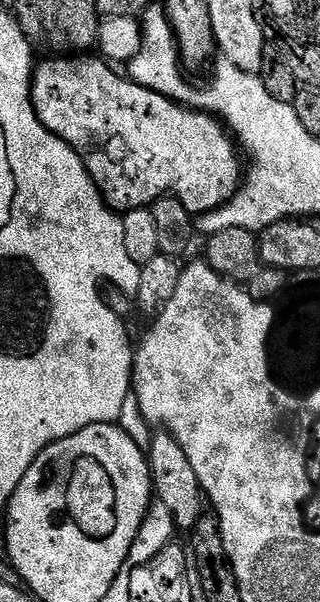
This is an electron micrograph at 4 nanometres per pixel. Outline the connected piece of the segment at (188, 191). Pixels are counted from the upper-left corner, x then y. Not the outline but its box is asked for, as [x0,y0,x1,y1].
[31,56,243,216]

